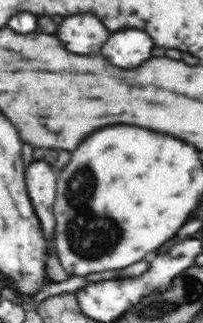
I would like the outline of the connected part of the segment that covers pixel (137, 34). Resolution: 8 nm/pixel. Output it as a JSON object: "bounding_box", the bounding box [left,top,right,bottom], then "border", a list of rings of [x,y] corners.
{"bounding_box":[102,29,153,68],"border":[[[130,29],[114,32],[108,38],[108,44],[102,48],[102,56],[120,68],[136,68],[148,58],[152,58],[153,39],[140,30]]]}

